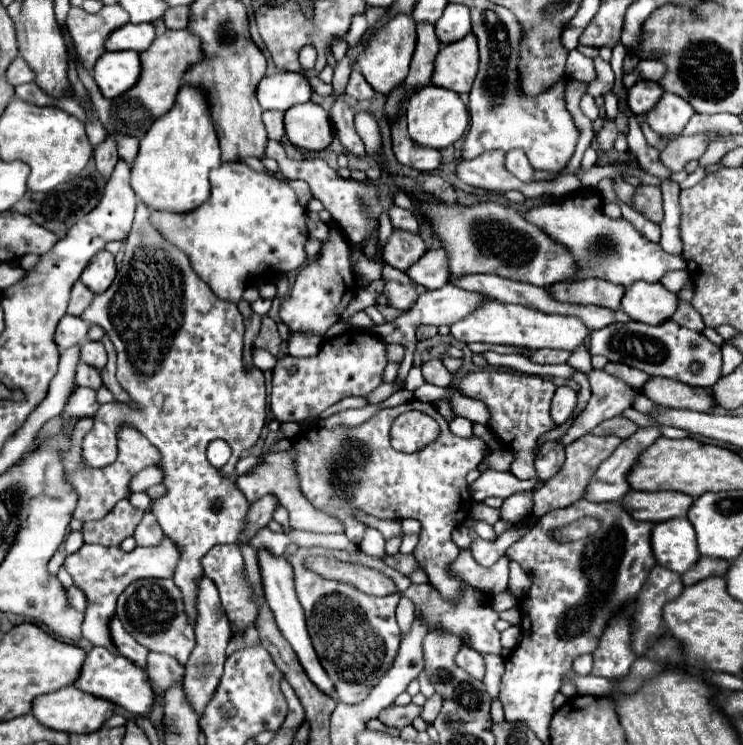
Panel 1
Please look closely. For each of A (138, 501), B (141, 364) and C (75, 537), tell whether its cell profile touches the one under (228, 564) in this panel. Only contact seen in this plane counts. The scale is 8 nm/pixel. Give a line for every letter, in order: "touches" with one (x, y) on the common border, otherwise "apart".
A: apart
B: touches (209, 550)
C: apart

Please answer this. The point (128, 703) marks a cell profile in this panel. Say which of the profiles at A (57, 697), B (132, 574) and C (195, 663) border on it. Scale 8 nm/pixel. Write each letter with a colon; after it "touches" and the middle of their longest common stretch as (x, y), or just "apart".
A: touches (92, 694)
B: touches (106, 649)
C: apart

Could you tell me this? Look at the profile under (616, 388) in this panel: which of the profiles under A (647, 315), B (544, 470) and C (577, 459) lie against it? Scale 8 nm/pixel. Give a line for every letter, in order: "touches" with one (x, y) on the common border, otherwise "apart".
A: apart
B: touches (560, 444)
C: touches (576, 439)

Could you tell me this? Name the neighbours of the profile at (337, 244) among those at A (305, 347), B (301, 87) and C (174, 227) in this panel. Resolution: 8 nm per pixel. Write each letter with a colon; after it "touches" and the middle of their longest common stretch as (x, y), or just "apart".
A: touches (308, 331)
B: apart
C: touches (301, 266)

